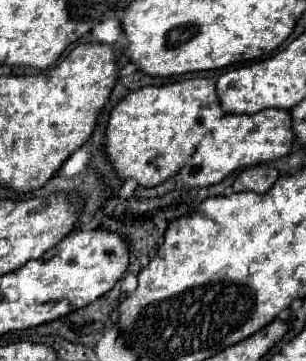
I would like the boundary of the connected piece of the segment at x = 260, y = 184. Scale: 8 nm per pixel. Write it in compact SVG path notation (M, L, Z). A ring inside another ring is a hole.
M267 165L249 167L239 173L239 177L233 183L233 191L255 191L255 193L267 193L273 183L279 179L279 171Z

